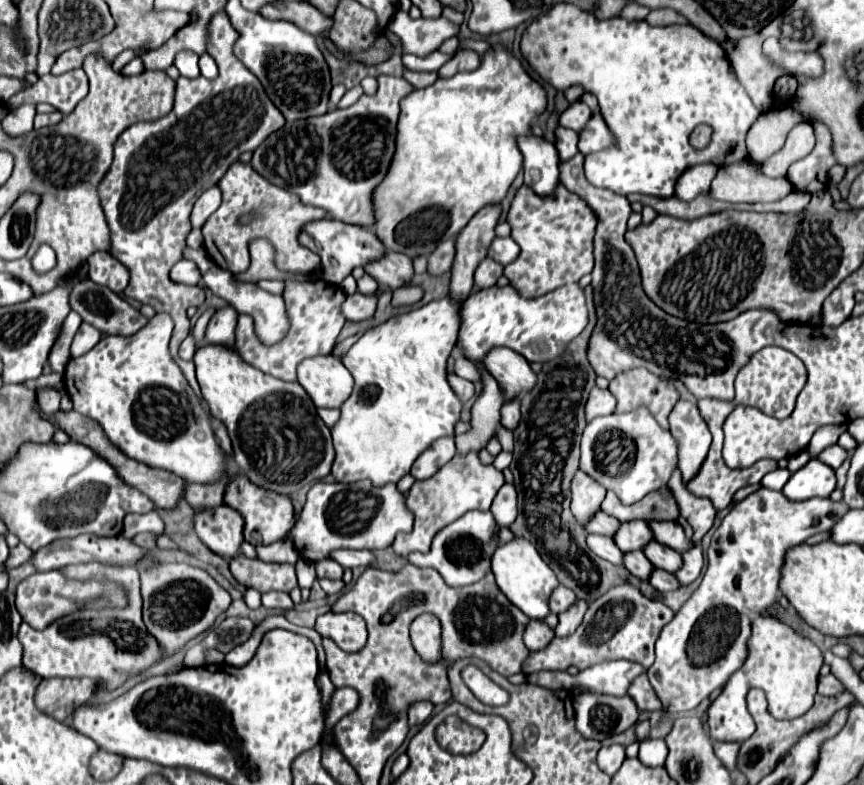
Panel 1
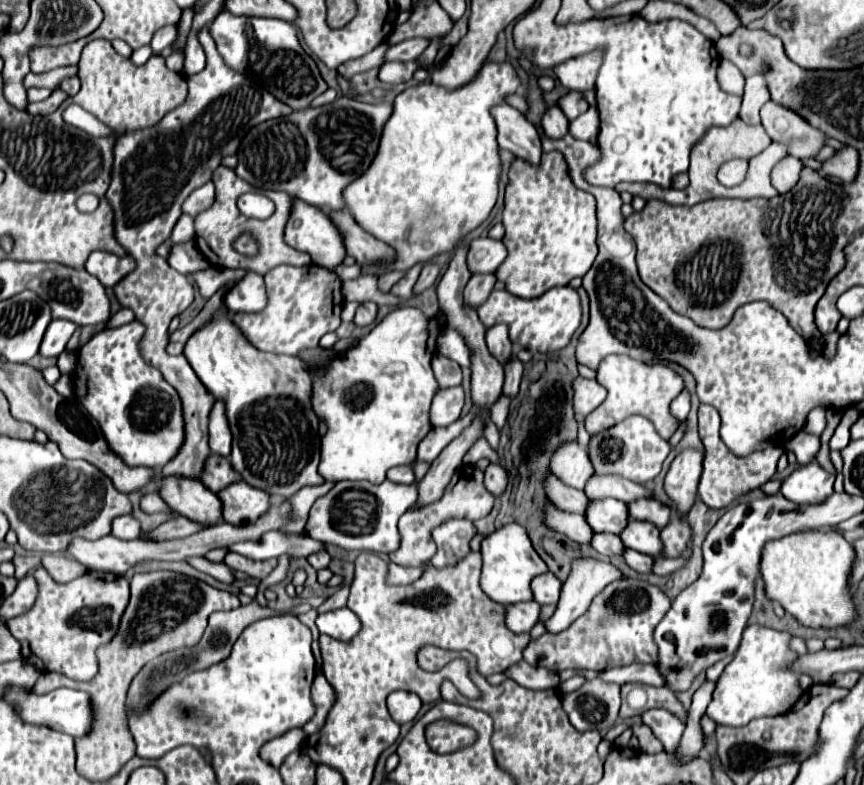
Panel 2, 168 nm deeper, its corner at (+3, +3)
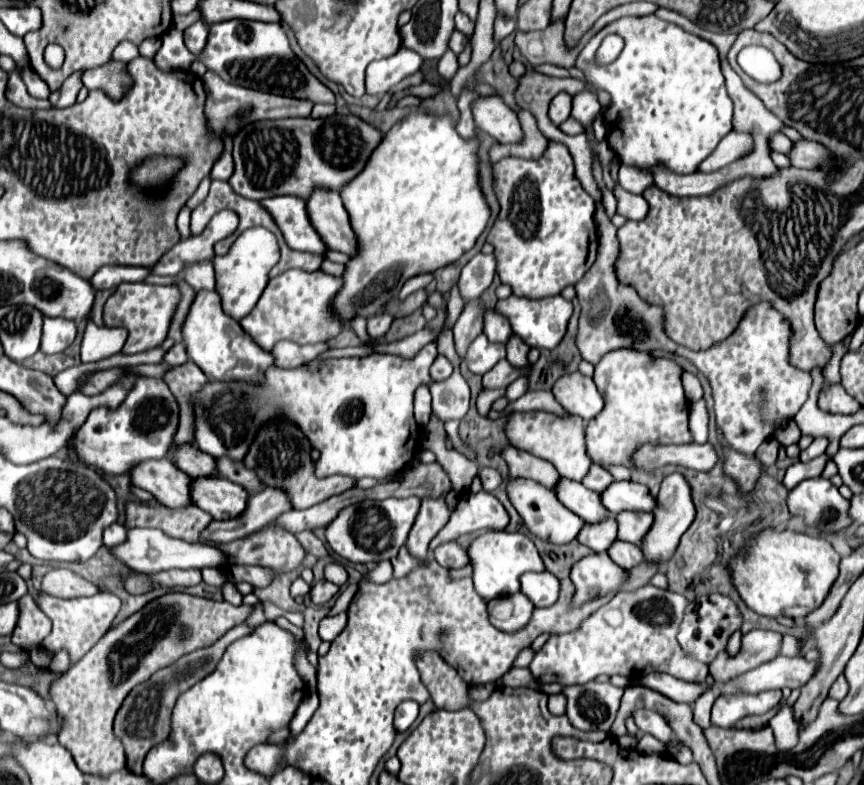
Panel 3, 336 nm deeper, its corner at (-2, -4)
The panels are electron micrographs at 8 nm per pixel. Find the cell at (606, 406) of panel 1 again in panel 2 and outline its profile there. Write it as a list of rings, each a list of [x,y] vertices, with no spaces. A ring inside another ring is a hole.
[[[577,377],[573,381],[573,411],[577,417],[587,417],[599,403],[607,397],[607,389],[601,387],[595,379]]]

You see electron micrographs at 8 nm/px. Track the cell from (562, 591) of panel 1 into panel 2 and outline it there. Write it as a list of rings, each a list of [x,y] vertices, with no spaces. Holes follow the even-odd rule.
[[[541,573],[531,581],[531,591],[533,599],[539,605],[555,605],[559,601],[559,591],[561,591],[561,581],[553,573]]]

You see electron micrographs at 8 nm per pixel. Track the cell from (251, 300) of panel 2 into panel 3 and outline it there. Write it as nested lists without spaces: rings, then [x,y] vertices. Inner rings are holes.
[[[266,228],[244,230],[226,256],[216,256],[216,260],[224,260],[222,264],[214,264],[214,270],[216,270],[216,290],[222,298],[222,308],[228,316],[240,320],[248,316],[248,312],[252,312],[252,308],[256,306],[268,284],[268,270],[278,262],[278,258],[280,248],[276,236]]]

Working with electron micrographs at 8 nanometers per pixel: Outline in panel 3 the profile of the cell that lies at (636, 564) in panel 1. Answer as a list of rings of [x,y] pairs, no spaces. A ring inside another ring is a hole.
[[[608,516],[600,524],[584,524],[584,528],[578,534],[578,542],[592,548],[594,552],[608,552],[612,546],[612,540],[616,540],[616,516]]]

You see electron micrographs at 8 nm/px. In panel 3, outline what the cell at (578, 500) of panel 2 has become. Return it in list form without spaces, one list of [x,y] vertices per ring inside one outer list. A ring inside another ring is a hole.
[[[506,448],[502,452],[504,460],[510,466],[510,476],[512,478],[528,478],[528,480],[536,480],[538,484],[542,484],[548,490],[556,490],[556,484],[560,482],[560,474],[556,472],[556,468],[548,462],[542,460],[534,454],[522,452],[518,448]]]

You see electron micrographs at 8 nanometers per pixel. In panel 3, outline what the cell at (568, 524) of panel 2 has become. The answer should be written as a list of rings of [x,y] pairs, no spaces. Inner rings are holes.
[[[512,478],[512,482],[508,484],[508,496],[516,506],[518,514],[522,516],[524,524],[528,526],[528,530],[552,544],[568,544],[576,540],[576,536],[580,534],[580,526],[584,526],[584,520],[576,516],[572,510],[564,508],[564,504],[560,504],[554,492],[548,492],[548,488],[544,488],[542,484],[536,484],[534,480]]]

